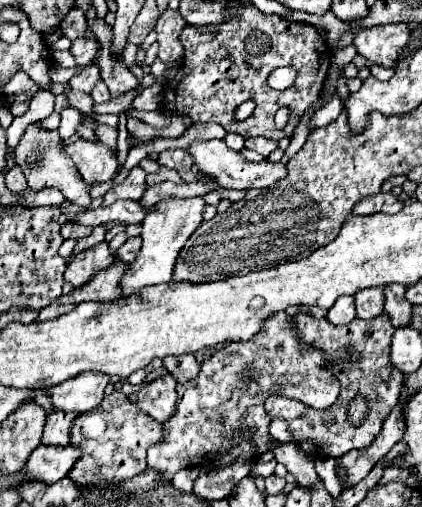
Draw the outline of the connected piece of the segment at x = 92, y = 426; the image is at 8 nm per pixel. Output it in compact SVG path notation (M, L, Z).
M112 391L96 409L86 411L72 421L70 443L72 447L80 449L80 457L76 461L76 467L72 467L66 477L80 487L96 485L112 489L116 485L122 485L126 479L146 471L146 449L160 441L162 433L162 423L146 417L146 413L140 413L140 409L136 409L136 403L130 401L128 395Z

